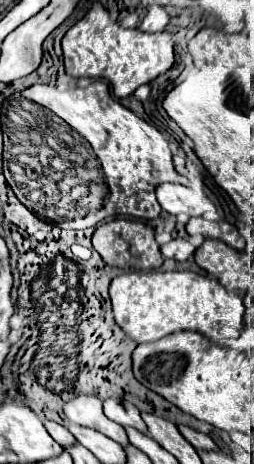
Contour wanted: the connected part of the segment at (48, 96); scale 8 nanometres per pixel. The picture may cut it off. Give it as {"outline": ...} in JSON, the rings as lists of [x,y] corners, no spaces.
{"outline":[[[92,82],[86,88],[72,88],[64,92],[48,84],[34,84],[20,94],[22,98],[34,102],[34,106],[48,108],[60,116],[78,134],[86,134],[86,140],[98,156],[98,162],[102,162],[104,182],[110,186],[110,198],[106,198],[102,208],[86,210],[80,218],[74,218],[74,222],[58,220],[58,226],[76,230],[88,228],[108,216],[156,218],[160,214],[160,206],[154,196],[156,186],[162,182],[184,182],[184,178],[172,166],[172,152],[164,134],[116,102],[110,96],[106,82]]]}

